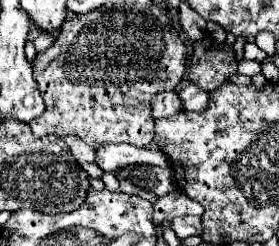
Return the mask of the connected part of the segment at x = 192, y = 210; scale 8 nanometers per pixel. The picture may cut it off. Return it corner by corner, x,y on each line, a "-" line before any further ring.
171,191
169,195
157,199
153,203
153,209
155,225
167,225
171,219
179,215
203,215
203,207
187,195
181,195
181,191

